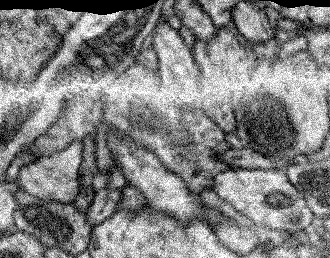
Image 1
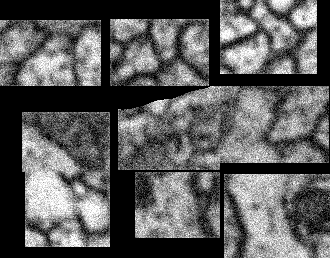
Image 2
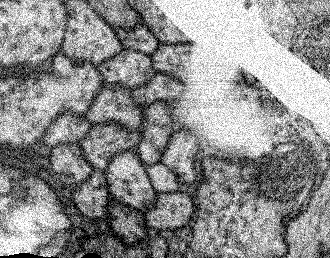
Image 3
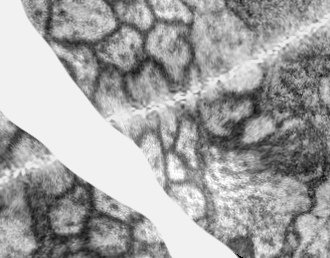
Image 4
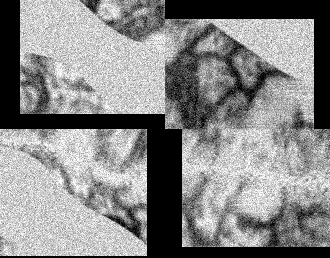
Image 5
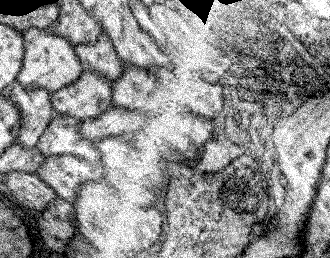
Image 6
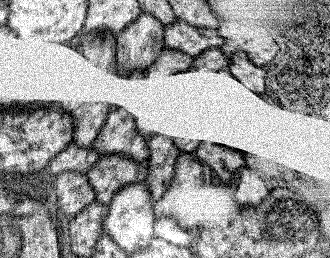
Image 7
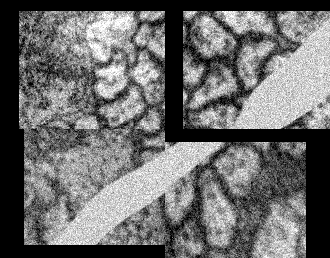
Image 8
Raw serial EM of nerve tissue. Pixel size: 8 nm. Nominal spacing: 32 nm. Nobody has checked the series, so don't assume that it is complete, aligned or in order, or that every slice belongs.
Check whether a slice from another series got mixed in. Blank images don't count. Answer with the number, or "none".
1

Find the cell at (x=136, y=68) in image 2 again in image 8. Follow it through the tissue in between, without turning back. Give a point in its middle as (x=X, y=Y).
(x=220, y=83)

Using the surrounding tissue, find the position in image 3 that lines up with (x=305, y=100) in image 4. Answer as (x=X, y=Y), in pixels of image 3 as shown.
(x=300, y=132)

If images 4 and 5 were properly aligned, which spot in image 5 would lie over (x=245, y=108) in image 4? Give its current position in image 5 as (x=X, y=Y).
(x=264, y=237)

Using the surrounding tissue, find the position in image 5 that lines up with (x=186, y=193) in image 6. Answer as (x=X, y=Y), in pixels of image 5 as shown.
(x=62, y=77)

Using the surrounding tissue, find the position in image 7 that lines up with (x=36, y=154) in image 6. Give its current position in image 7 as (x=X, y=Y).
(x=90, y=155)

